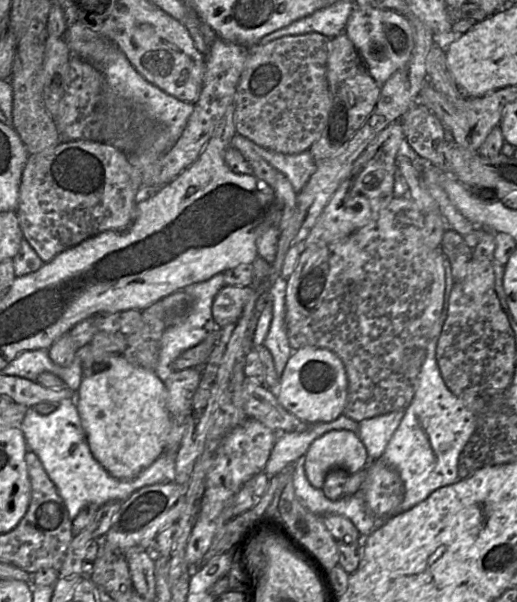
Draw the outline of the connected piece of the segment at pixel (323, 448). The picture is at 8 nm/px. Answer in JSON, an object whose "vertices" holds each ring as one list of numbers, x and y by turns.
{"vertices":[[332,430,315,439,304,454,305,475,309,483,321,489,327,474,333,469,341,469,348,474,365,469,369,457,359,435,348,430]]}

